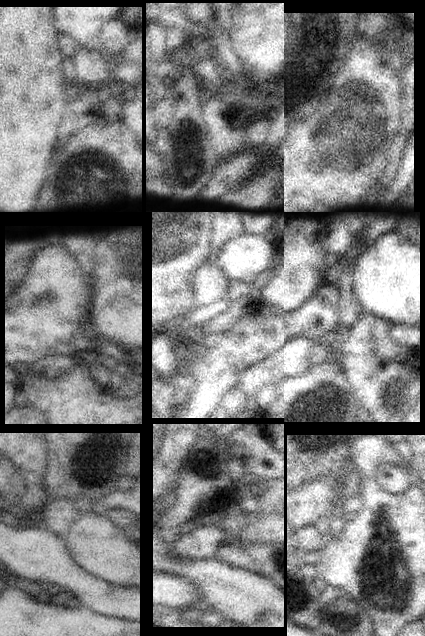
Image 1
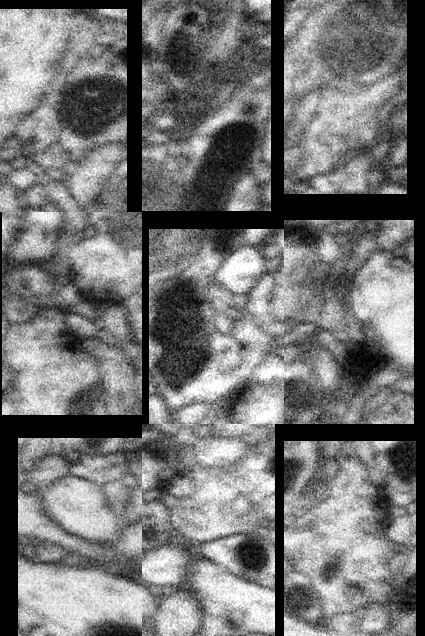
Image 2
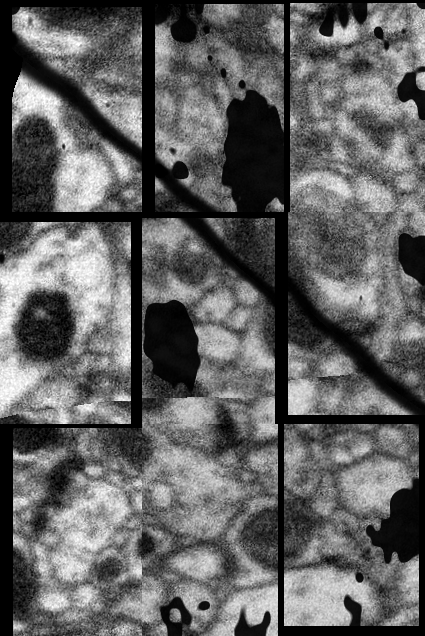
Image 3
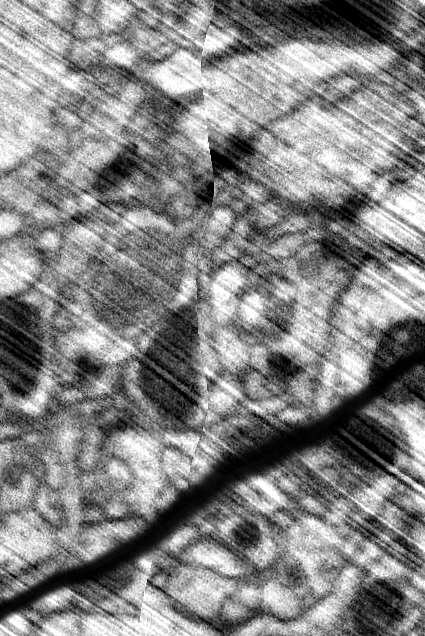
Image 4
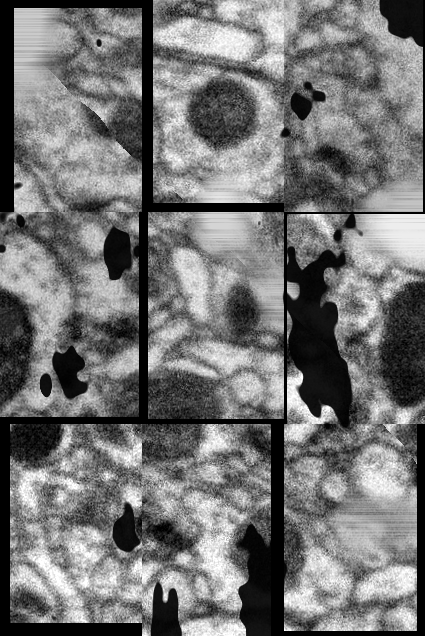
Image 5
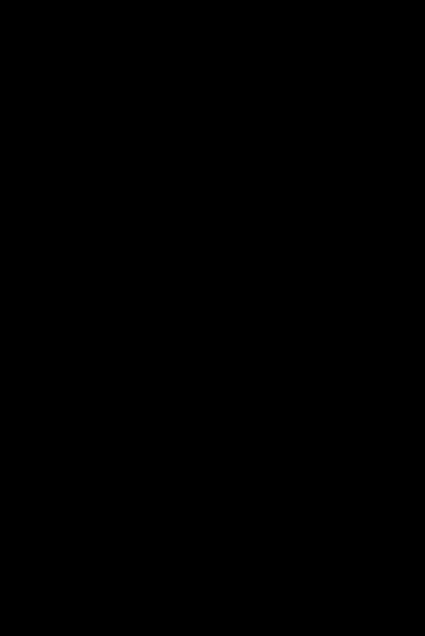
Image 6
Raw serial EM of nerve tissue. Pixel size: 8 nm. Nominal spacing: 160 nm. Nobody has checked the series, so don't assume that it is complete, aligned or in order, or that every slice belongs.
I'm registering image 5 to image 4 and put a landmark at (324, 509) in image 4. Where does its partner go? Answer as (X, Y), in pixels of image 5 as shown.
(72, 507)

